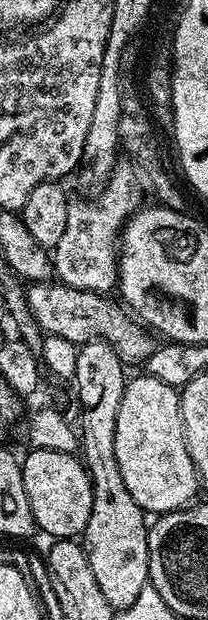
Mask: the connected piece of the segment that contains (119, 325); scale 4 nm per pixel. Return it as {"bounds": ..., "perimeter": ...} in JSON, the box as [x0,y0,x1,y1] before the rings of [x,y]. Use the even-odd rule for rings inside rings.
{"bounds":[25,280,156,364],"perimeter":[[[57,280],[29,283],[25,292],[30,315],[43,335],[58,336],[75,344],[95,340],[109,342],[119,352],[131,350],[138,364],[145,364],[148,356],[152,356],[156,345],[155,335],[113,297],[110,299],[106,294],[65,286]]]}

